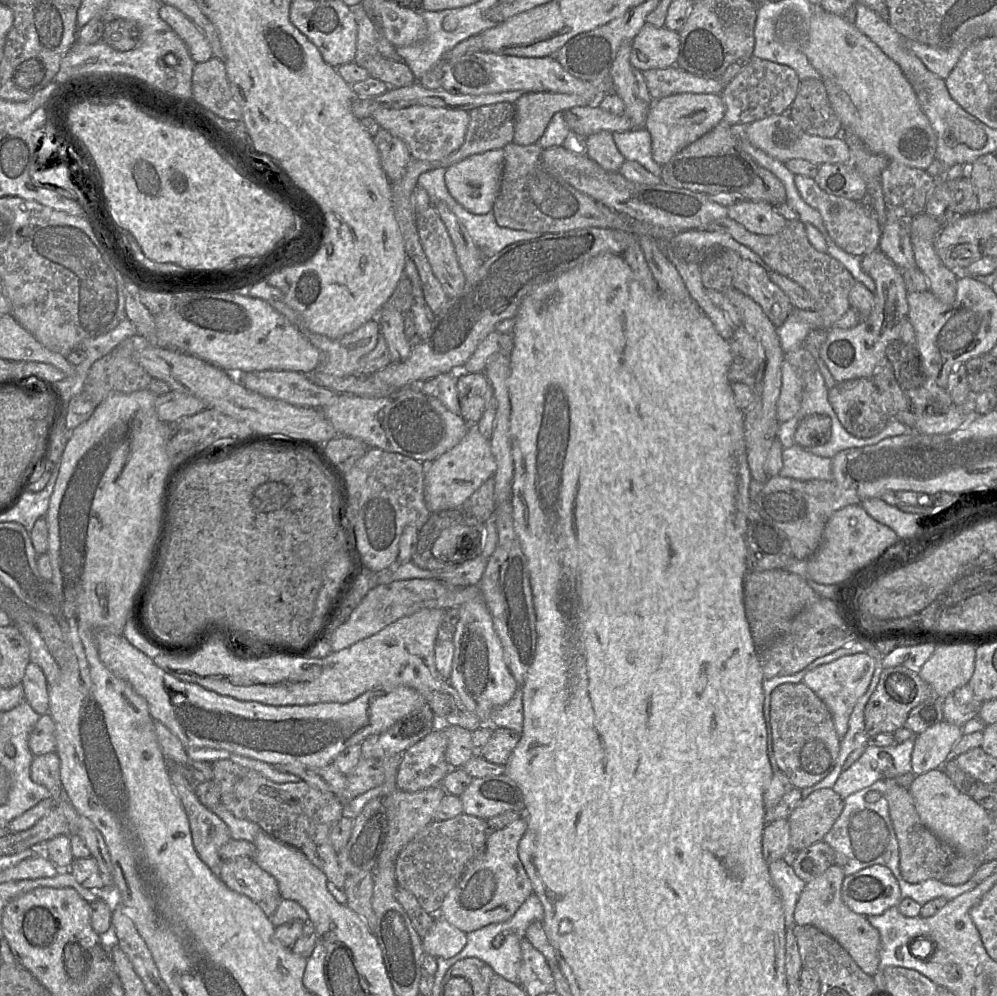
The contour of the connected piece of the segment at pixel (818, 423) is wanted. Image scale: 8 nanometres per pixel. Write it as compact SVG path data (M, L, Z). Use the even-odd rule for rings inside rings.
M826 414L804 416L795 431L795 443L803 448L812 448L827 443L831 437L832 421Z

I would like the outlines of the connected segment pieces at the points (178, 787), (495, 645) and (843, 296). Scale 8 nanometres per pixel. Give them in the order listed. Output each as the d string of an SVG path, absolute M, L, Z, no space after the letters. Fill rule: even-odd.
M172 764L169 765L172 766L170 768L170 779L187 815L194 848L201 860L220 878L223 860L219 855L219 850L225 843L232 839L230 830L217 815L199 801L195 790L185 777L185 768Z
M482 593L459 606L459 621L452 642L454 655L449 681L466 709L474 713L482 725L489 725L492 710L511 700L518 683L505 663L503 646Z
M729 217L712 221L704 230L730 235L758 254L773 271L789 277L805 288L815 301L814 310L822 317L823 329L833 328L834 324L851 308L849 294L856 280L841 262L827 252L819 252L812 246L805 225L800 220L787 220L786 225L775 235L754 234Z

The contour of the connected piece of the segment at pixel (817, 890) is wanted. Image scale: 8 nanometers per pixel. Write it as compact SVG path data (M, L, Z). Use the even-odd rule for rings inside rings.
M833 864L819 877L806 883L794 910L796 925L814 926L835 939L868 975L873 976L880 961L880 934L867 917L853 912L843 901L841 887L846 877L843 869Z

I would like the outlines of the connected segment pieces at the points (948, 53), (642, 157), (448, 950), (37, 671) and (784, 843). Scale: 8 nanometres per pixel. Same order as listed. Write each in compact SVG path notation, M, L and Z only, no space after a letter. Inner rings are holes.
M908 38L904 40L906 46L922 61L925 67L943 80L949 76L966 49L965 45L953 45L948 49L940 49Z
M633 128L612 133L614 142L627 161L636 161L655 176L660 177L662 166L652 157L651 136L646 128Z
M436 915L431 928L422 937L424 952L434 958L452 958L464 948L466 942L466 933Z
M29 662L21 681L24 691L24 701L40 716L49 710L49 685L41 668L33 662Z
M787 819L765 825L762 834L762 854L768 865L782 859L790 846L790 826Z

